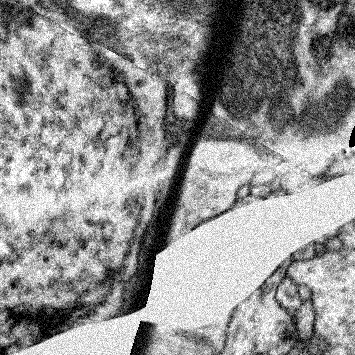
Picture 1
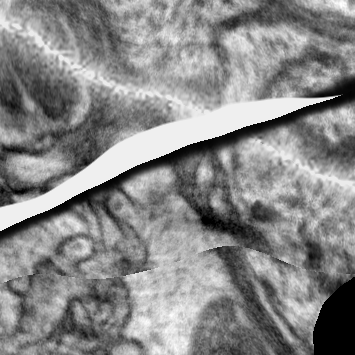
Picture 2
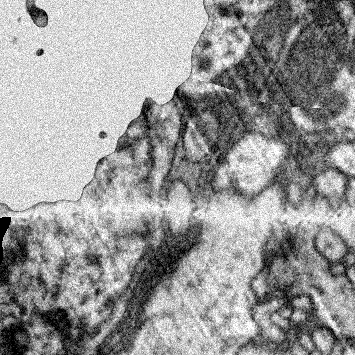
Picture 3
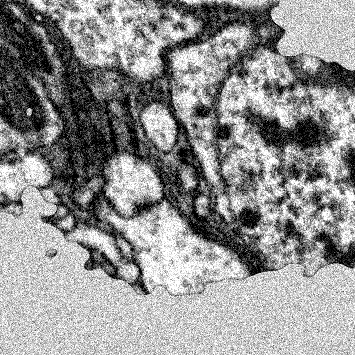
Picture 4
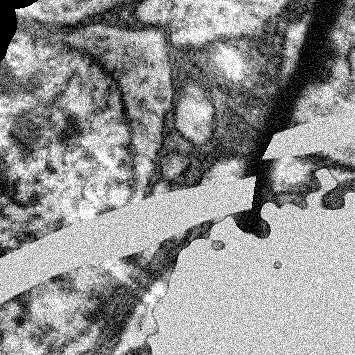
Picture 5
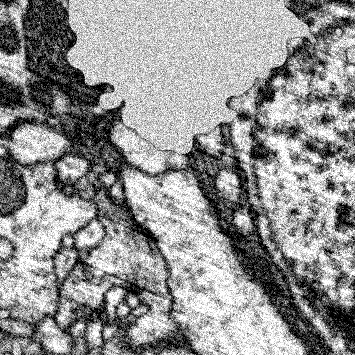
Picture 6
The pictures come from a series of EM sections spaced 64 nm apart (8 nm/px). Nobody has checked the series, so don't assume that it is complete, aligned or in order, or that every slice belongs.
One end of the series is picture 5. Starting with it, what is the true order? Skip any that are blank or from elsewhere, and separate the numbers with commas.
5, 4, 2, 3, 6, 1

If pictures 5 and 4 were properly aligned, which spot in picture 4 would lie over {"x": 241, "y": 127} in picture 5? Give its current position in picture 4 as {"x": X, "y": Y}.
{"x": 122, "y": 132}

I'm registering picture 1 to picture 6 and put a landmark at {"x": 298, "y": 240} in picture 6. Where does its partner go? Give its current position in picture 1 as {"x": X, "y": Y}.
{"x": 103, "y": 248}

